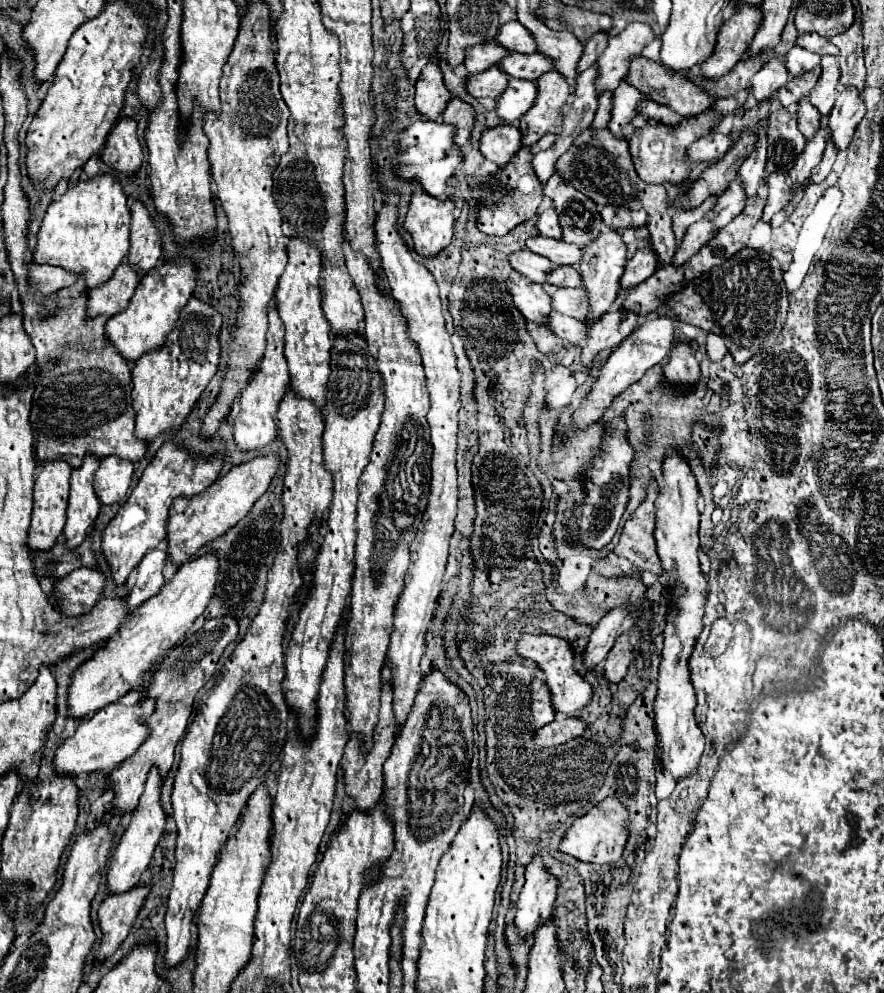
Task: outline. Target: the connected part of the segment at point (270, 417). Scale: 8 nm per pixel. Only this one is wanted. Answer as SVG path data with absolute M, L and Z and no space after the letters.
M274 300L270 304L270 326L268 326L268 340L266 340L266 354L262 358L258 376L248 384L246 392L240 396L240 412L234 420L234 442L240 452L254 452L266 448L276 436L278 428L274 422L274 414L288 392L290 375L286 360L282 356L282 320L278 320L278 310L274 308Z

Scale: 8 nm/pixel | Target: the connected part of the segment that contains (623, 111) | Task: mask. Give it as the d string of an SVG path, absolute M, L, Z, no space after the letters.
M620 82L620 86L614 90L612 100L614 104L612 104L612 118L610 118L608 128L616 136L622 136L622 126L626 126L634 118L634 104L646 98L642 98L642 94L636 88L630 88L630 84Z

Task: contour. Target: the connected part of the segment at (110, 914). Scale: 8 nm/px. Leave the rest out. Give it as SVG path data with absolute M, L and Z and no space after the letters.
M136 886L126 894L108 896L102 902L98 910L102 940L94 952L94 960L106 960L116 952L116 948L128 936L146 896L148 896L148 886Z

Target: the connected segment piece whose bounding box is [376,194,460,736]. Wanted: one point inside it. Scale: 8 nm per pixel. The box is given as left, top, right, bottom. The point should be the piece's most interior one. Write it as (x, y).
(413, 287)

